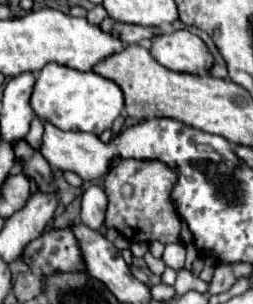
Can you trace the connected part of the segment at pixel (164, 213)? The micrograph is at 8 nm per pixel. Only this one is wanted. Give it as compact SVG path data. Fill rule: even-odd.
M122 159L106 173L104 191L108 195L106 229L116 229L124 239L136 243L174 243L180 241L180 219L170 203L170 189L176 183L176 173L160 161Z

